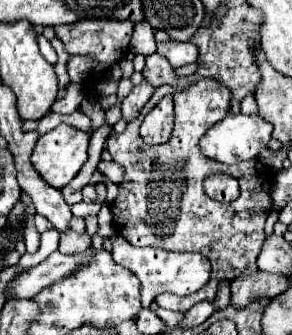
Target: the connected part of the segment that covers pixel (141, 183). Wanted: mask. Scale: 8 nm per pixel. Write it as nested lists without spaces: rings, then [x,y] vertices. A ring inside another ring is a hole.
[[[205,78],[183,92],[175,92],[171,86],[161,86],[155,90],[141,114],[155,108],[155,104],[167,94],[171,94],[175,102],[175,128],[167,144],[145,146],[143,138],[139,136],[143,116],[131,122],[123,134],[111,134],[107,140],[109,154],[125,168],[125,180],[119,184],[119,196],[111,204],[111,212],[115,228],[119,228],[117,232],[129,244],[153,246],[173,252],[199,252],[211,262],[211,278],[199,292],[189,296],[159,294],[155,298],[161,308],[187,312],[197,302],[213,302],[223,280],[231,282],[239,276],[257,272],[255,260],[265,242],[263,226],[271,212],[271,186],[275,174],[271,174],[259,160],[227,166],[203,158],[199,150],[201,136],[227,116],[231,92],[223,84]],[[211,174],[235,176],[241,188],[241,196],[229,204],[211,200],[203,190],[203,180]]]

